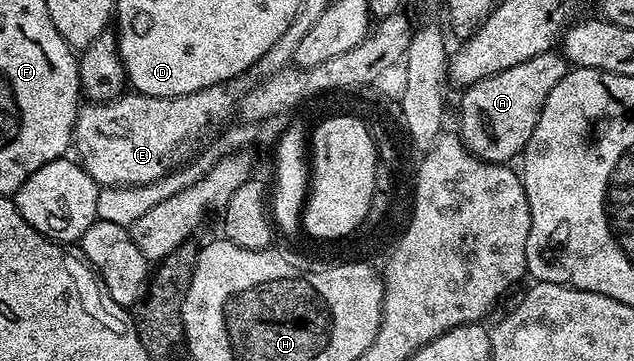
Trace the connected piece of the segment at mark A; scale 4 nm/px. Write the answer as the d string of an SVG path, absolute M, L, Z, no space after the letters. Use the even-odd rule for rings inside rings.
M551 51L524 59L524 63L516 63L516 67L508 67L508 71L480 79L475 85L465 86L456 129L467 151L482 161L497 165L513 162L513 157L515 160L525 149L528 139L532 139L532 131L536 131L536 119L540 119L548 91L552 91L567 72L565 56Z

